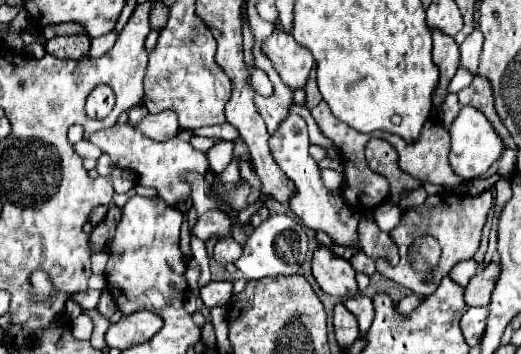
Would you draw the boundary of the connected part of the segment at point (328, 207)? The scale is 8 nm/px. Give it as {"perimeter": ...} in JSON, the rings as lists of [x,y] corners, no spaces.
{"perimeter":[[[290,113],[278,127],[278,131],[270,137],[270,151],[274,155],[274,161],[278,167],[286,173],[288,179],[294,181],[296,193],[290,199],[292,211],[302,219],[302,223],[314,231],[324,231],[334,245],[342,247],[360,247],[360,237],[358,237],[358,223],[360,223],[360,213],[358,209],[350,207],[342,197],[334,197],[332,191],[328,191],[322,181],[320,181],[320,169],[316,161],[308,155],[308,131],[306,131],[306,121],[300,115]]]}

